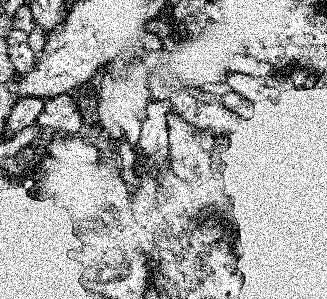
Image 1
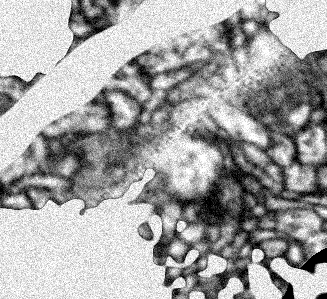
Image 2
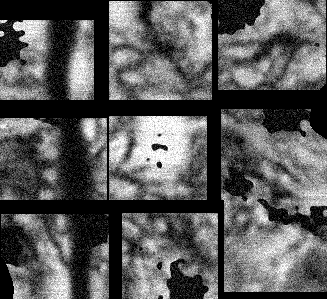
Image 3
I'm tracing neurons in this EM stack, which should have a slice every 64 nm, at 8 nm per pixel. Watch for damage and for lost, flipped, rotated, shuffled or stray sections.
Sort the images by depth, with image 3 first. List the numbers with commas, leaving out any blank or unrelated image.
3, 1, 2

